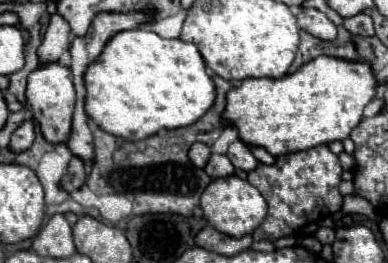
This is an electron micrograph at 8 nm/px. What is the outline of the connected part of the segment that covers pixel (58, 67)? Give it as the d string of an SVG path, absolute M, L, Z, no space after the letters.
M45 63L35 69L27 79L27 103L31 105L41 133L49 143L61 143L71 131L71 115L75 103L75 87L71 79L71 69L61 63Z

